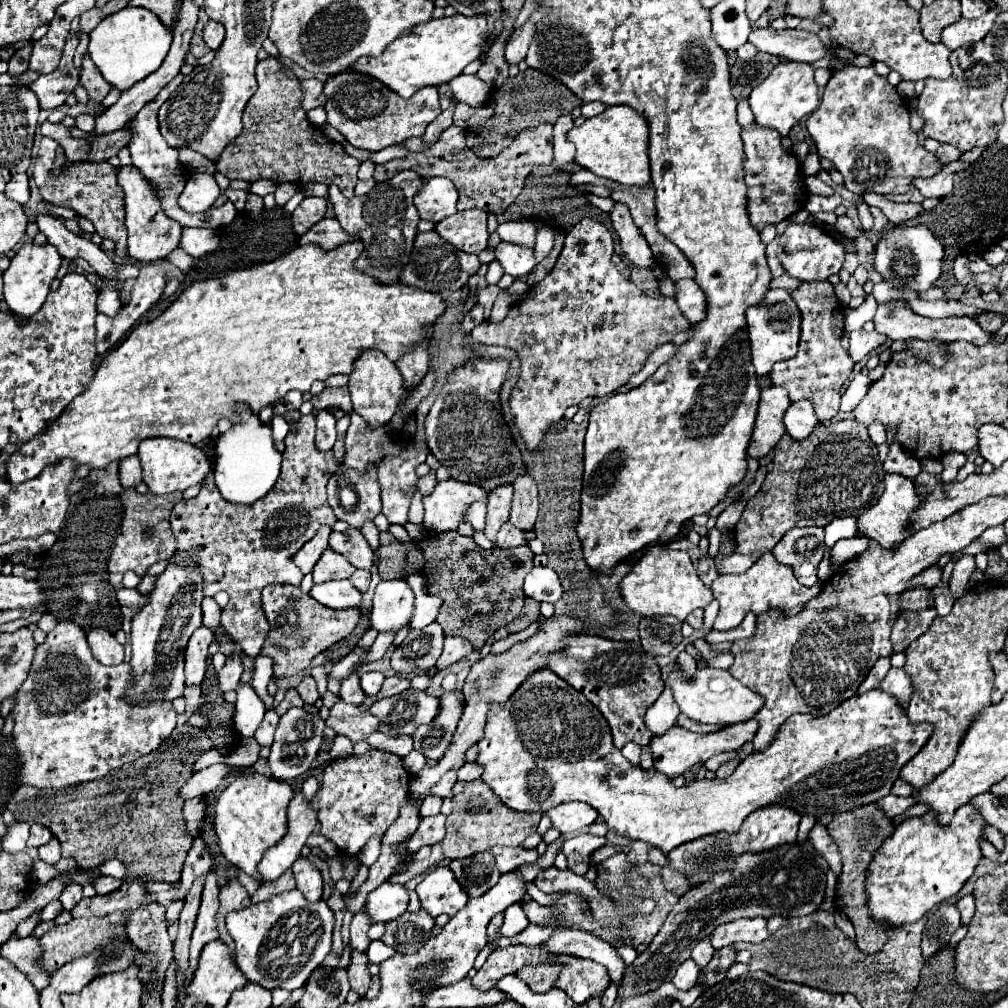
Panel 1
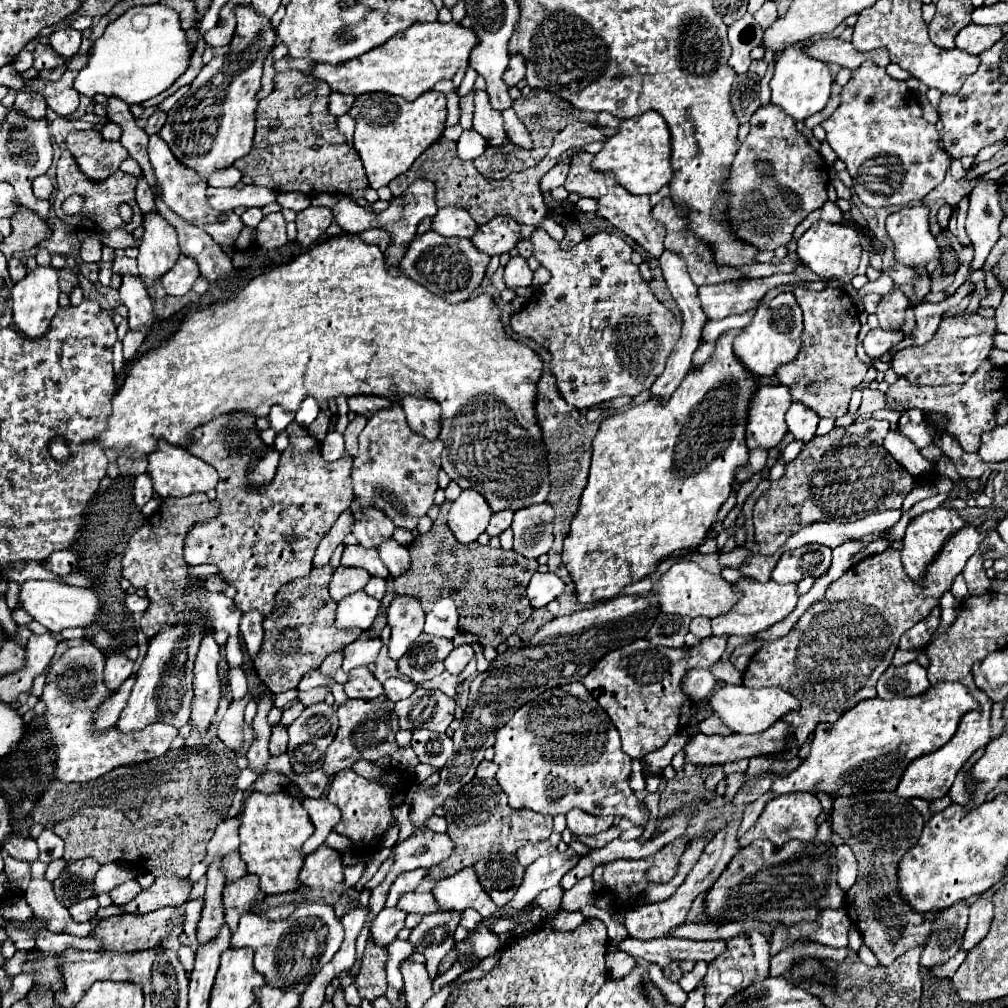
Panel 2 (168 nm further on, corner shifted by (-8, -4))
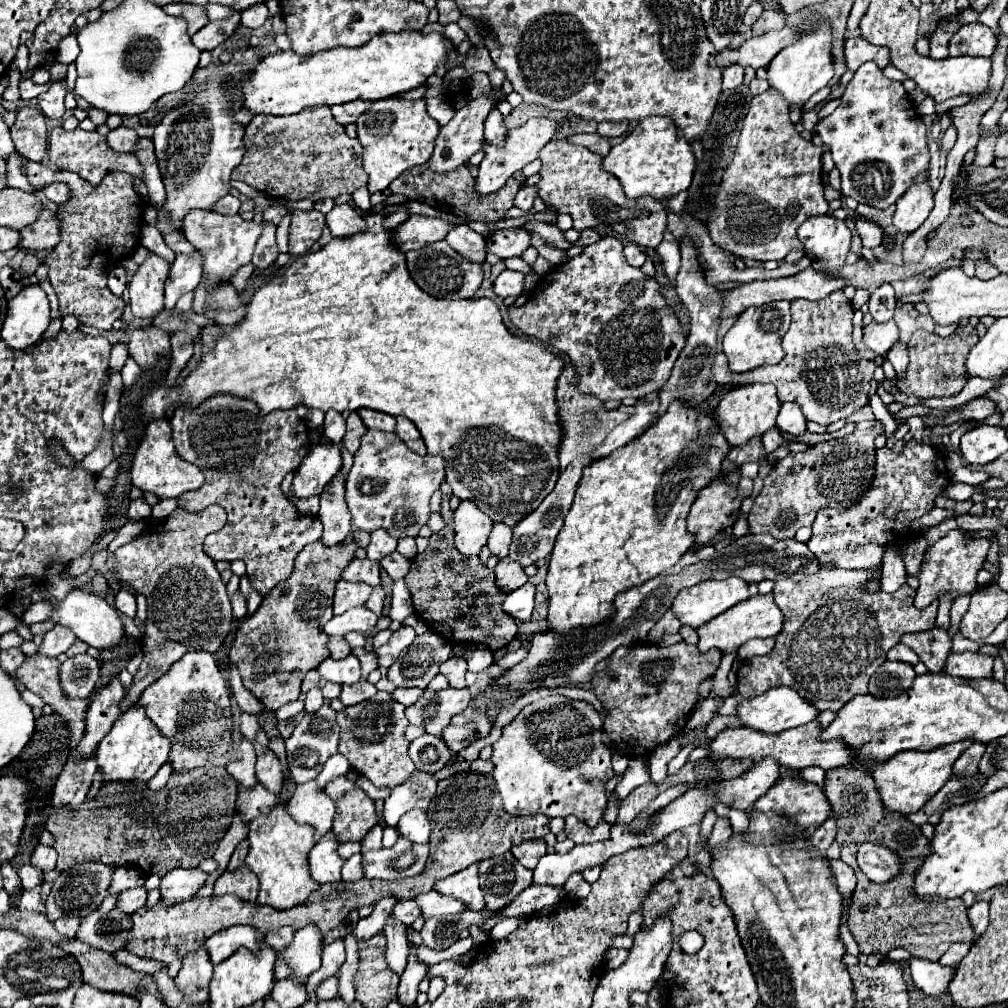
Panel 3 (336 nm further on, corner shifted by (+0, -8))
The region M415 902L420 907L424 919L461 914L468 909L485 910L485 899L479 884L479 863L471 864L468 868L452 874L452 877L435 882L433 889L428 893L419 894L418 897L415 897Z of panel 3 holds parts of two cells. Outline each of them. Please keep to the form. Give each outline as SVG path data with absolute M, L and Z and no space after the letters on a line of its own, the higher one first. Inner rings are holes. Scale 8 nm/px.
M479 863L471 864L468 868L452 874L452 877L435 882L433 889L463 901L470 910L485 910L485 899L479 884Z
M435 889L425 894L419 894L418 897L415 897L415 902L420 907L421 915L424 919L445 917L468 911L468 906L463 901L452 898L452 896L440 894Z

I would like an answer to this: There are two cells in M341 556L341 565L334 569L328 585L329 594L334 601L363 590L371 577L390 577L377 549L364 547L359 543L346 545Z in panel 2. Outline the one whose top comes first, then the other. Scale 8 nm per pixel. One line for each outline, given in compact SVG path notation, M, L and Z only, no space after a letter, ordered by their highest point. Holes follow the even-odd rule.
M354 544L344 546L340 563L346 567L356 567L367 570L371 577L380 577L387 579L390 577L390 572L381 562L377 549Z
M340 565L332 573L328 585L329 594L334 601L340 601L341 598L347 597L348 594L363 590L370 578L371 576L367 570Z

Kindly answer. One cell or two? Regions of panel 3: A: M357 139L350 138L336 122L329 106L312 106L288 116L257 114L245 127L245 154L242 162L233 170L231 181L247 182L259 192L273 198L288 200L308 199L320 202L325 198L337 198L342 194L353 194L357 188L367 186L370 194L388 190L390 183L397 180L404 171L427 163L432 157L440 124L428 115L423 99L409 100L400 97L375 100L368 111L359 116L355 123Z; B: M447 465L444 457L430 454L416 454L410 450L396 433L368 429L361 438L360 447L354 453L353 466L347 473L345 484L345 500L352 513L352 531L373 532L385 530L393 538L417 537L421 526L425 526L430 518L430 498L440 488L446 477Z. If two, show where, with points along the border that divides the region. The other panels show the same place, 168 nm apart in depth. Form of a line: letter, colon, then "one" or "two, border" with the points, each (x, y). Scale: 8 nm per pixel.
A: two, border (357, 139), (362, 147), (362, 166), (368, 177), (367, 185)
B: one

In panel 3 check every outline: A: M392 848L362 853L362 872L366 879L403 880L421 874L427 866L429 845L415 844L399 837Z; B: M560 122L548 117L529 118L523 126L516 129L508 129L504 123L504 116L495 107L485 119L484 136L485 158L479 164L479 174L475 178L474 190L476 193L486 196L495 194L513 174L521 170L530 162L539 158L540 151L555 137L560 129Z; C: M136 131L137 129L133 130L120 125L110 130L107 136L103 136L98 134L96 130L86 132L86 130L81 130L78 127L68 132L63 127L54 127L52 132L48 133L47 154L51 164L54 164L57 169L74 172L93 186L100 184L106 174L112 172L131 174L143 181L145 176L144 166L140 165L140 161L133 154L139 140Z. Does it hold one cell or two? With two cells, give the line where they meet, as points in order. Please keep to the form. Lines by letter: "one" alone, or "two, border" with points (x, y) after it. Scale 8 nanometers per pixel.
A: one
B: two, border (509, 130), (503, 145), (485, 143)
C: two, border (107, 136), (106, 141), (116, 151), (132, 153)

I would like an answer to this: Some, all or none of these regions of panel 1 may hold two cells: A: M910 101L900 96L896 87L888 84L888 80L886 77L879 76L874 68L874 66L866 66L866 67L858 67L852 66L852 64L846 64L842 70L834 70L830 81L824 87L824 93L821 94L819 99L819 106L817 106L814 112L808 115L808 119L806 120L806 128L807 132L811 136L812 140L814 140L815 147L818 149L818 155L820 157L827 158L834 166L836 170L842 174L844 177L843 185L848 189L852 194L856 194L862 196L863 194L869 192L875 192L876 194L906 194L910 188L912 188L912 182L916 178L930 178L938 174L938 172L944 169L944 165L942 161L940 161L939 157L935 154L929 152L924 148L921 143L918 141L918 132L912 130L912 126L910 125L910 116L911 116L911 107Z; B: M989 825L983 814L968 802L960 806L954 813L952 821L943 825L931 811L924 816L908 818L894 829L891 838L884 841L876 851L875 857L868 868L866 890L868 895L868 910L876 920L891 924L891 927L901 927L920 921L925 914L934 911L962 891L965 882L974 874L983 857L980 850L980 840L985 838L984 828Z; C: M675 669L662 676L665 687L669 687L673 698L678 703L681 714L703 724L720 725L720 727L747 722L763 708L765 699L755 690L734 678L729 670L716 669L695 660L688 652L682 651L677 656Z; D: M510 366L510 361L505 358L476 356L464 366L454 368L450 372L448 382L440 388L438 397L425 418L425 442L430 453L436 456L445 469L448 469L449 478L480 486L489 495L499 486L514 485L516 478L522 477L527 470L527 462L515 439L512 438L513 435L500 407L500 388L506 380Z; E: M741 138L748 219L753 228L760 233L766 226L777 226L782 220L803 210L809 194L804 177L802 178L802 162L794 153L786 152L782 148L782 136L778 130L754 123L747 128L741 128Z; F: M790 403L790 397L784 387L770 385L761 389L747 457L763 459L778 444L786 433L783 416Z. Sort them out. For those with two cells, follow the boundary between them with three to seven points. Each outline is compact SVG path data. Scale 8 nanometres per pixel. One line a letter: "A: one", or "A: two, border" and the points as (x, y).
A: one
B: one
C: two, border (700, 663), (690, 678), (685, 678), (677, 665)
D: one
E: one
F: one

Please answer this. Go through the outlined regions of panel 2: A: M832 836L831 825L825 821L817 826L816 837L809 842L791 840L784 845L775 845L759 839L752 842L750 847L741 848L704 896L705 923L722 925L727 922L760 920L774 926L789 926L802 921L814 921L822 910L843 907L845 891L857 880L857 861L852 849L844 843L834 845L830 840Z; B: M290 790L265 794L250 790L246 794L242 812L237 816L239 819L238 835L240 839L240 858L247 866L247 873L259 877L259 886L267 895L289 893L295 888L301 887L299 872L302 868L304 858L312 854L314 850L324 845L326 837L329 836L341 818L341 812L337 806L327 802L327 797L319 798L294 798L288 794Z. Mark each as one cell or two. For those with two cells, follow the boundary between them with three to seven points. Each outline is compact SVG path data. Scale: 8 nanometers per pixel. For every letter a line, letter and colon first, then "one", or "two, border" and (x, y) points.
A: two, border (836, 846), (834, 854), (836, 881), (844, 891)
B: two, border (302, 798), (300, 802), (313, 826), (313, 831), (300, 848), (300, 854), (303, 858)

